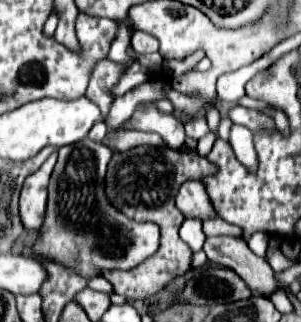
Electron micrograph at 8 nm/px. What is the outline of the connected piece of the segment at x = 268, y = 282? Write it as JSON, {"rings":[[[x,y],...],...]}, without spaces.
{"rings":[[[206,236],[204,252],[210,262],[234,270],[252,290],[268,296],[278,288],[274,270],[266,258],[258,258],[244,238],[238,236]]]}

